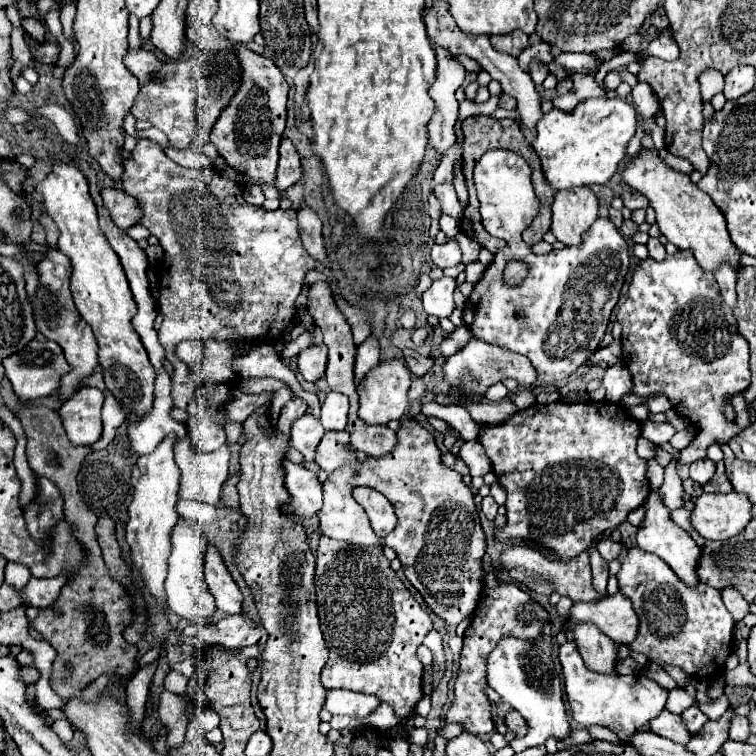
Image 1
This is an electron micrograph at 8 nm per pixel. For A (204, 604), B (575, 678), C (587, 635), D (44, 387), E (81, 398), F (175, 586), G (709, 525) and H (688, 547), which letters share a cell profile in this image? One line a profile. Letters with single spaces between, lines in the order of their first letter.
A F
B
C
D
E
G
H

